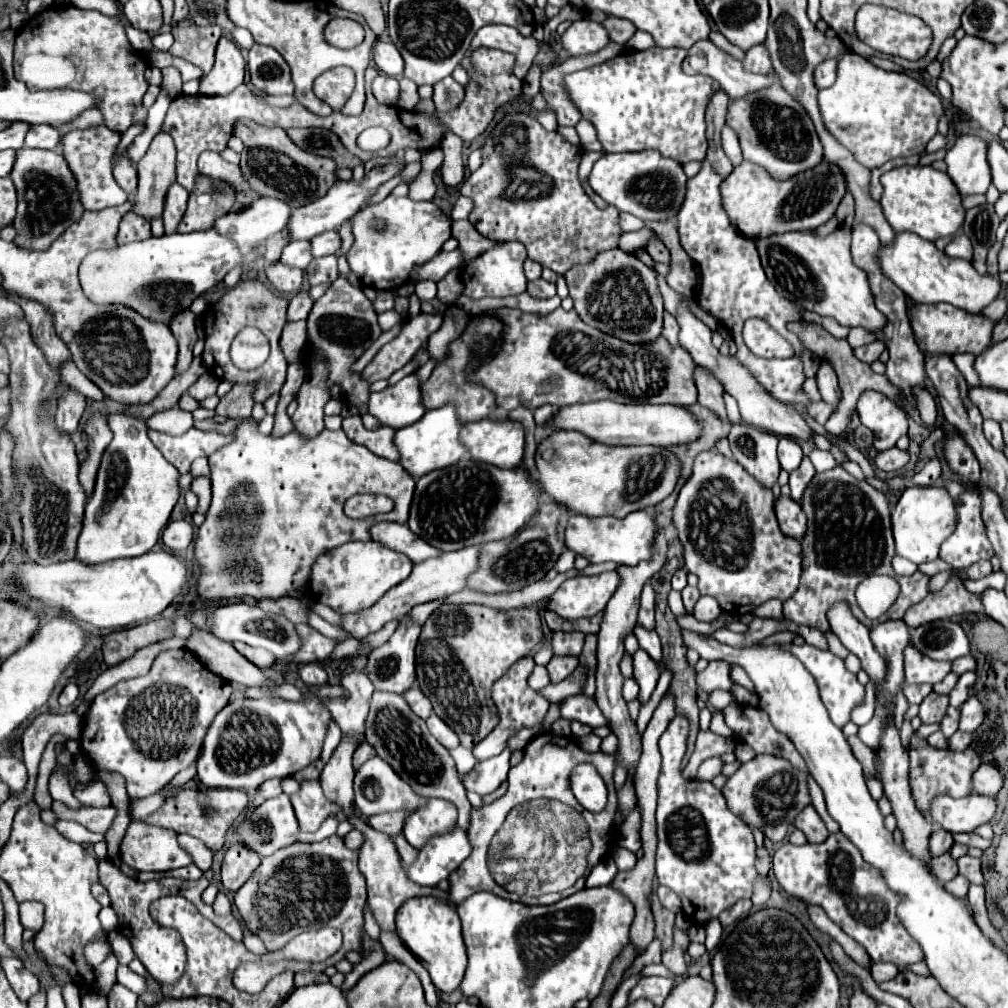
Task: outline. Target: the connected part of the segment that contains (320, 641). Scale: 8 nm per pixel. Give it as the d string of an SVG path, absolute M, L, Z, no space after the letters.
M306 623L296 625L296 631L302 637L300 649L294 653L294 659L284 659L276 663L312 663L312 661L324 661L332 649L336 647L336 641L324 637Z

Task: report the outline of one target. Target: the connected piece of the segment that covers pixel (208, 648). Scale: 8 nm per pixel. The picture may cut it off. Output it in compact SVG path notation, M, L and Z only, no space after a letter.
M194 627L184 647L190 649L212 673L230 683L242 683L246 687L272 685L272 681L268 681L256 665L242 657L232 643L220 641L206 629Z

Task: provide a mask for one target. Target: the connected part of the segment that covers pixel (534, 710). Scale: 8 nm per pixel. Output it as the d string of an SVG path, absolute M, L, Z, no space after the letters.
M522 657L520 661L516 661L514 667L510 667L510 669L492 685L492 701L494 701L494 703L504 703L504 719L500 719L498 725L494 727L494 731L492 731L484 741L480 741L480 743L472 749L472 753L474 753L474 757L476 757L478 761L490 759L490 757L502 753L502 751L506 749L506 745L508 745L508 739L514 737L516 731L520 731L520 729L524 729L524 727L534 727L534 725L542 723L542 719L544 719L544 715L546 715L550 703L548 703L548 699L542 697L538 691L530 689L528 677L530 677L532 669L534 669L534 659L532 659L532 657Z

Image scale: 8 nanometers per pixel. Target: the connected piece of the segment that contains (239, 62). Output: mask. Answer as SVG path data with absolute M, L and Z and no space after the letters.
M226 35L220 37L216 47L216 63L212 71L202 79L202 95L226 95L244 81L244 57L240 47Z

